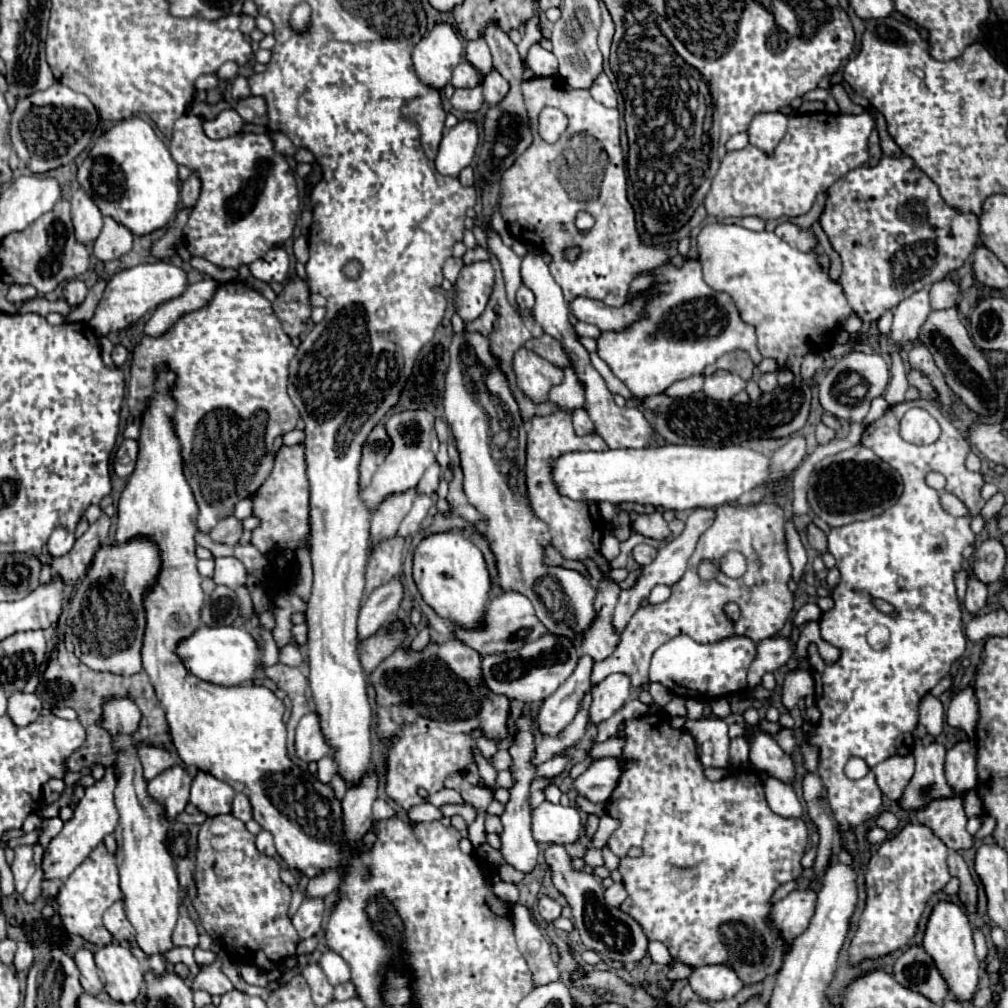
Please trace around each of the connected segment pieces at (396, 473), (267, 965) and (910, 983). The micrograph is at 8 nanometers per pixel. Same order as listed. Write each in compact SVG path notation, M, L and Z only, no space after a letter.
M425 409L403 411L403 413L395 413L393 417L389 417L387 433L393 441L391 453L387 455L383 465L379 465L371 485L361 491L361 495L363 495L369 509L375 509L391 493L403 493L403 491L415 487L419 483L419 479L423 477L425 469L435 463L439 441L437 441L433 423L435 423L435 417Z
M233 815L207 817L199 827L197 853L195 853L195 887L193 907L201 919L207 935L217 941L233 963L249 963L259 967L263 973L281 965L283 959L293 957L299 945L299 935L289 917L291 887L279 879L281 865L275 857L267 857L255 847L255 835L247 831L245 823Z
M909 947L893 967L893 977L903 987L925 995L933 1003L941 1003L949 993L947 983L939 975L933 959L923 951L923 947Z

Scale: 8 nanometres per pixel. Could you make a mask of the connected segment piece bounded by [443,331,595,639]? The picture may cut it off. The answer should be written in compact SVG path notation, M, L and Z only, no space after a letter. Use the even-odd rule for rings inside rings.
M461 331L453 335L451 347L449 347L449 369L447 369L447 387L445 387L445 397L443 397L443 407L445 407L445 419L451 425L451 431L455 435L457 441L457 449L461 455L461 467L465 473L465 495L469 499L469 503L481 511L487 521L485 521L485 537L489 539L489 545L495 553L497 559L497 569L499 569L499 585L505 591L519 591L523 595L527 595L535 609L537 609L537 617L549 627L551 633L557 635L567 635L571 639L579 639L579 635L591 625L591 621L595 619L595 609L593 609L593 599L595 599L595 589L589 583L589 577L583 577L577 571L571 569L563 569L563 567L545 567L543 565L543 547L549 545L551 537L549 537L549 529L543 521L539 521L531 507L527 505L527 485L525 485L525 439L527 439L527 431L521 419L521 411L519 405L509 389L507 377L499 367L499 359L489 351L489 339L485 339L481 333L471 333L471 331ZM543 577L555 577L565 593L567 599L567 607L569 611L573 611L573 615L577 617L577 631L573 631L571 627L567 627L565 623L559 623L561 627L555 629L553 617L549 615L549 611L545 609L541 597L535 593L535 583Z

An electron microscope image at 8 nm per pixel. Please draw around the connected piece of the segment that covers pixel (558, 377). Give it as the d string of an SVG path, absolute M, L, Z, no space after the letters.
M521 349L515 355L517 383L527 397L541 403L549 397L549 389L563 381L563 371L529 349Z

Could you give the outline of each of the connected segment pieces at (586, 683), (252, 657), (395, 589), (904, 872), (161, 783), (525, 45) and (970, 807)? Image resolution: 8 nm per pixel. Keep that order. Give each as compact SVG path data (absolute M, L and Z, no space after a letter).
M583 655L573 675L549 699L543 701L543 707L537 715L537 725L543 735L547 737L559 735L575 719L581 699L591 689L589 675L591 675L593 663L595 661L589 659L589 655Z
M201 627L177 647L183 665L199 679L215 685L241 685L251 681L259 671L259 653L261 649L255 637L239 627Z
M397 577L377 587L363 603L363 609L359 613L359 621L357 621L359 639L377 633L379 627L393 621L397 617L401 601L403 601L403 583Z
M917 821L907 823L893 839L881 843L867 863L867 899L849 947L851 965L879 959L911 945L931 895L939 893L951 879L947 871L947 853L947 845L927 825Z
M175 765L161 775L157 775L153 781L149 781L149 795L159 801L165 811L169 821L173 821L189 803L189 787L191 787L191 777L183 771L185 765Z
M537 9L537 15L533 15L533 19L527 23L527 27L525 27L525 33L523 33L523 39L521 39L521 43L517 45L517 49L519 49L519 55L521 55L521 59L525 61L527 59L527 49L533 45L533 43L537 43L537 41L541 41L541 23L539 23L539 9Z
M975 789L965 795L965 801L967 801L967 805L965 805L967 817L975 817L975 815L983 813L983 805L981 805L981 799L979 799L979 795L977 795Z

